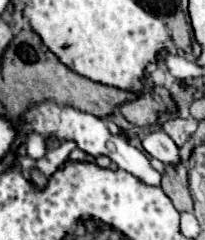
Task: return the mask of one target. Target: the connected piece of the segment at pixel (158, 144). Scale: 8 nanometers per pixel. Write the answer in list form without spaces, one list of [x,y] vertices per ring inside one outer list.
[[[154,131],[154,133],[146,135],[142,145],[148,155],[162,161],[164,165],[178,165],[182,161],[178,145],[164,131]]]

